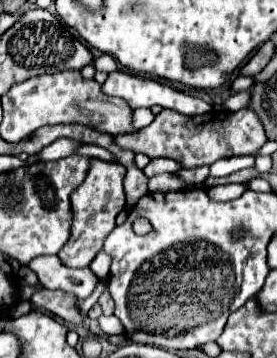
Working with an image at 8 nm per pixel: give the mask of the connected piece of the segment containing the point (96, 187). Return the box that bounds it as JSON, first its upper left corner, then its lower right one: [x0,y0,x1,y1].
[58,158,126,268]

